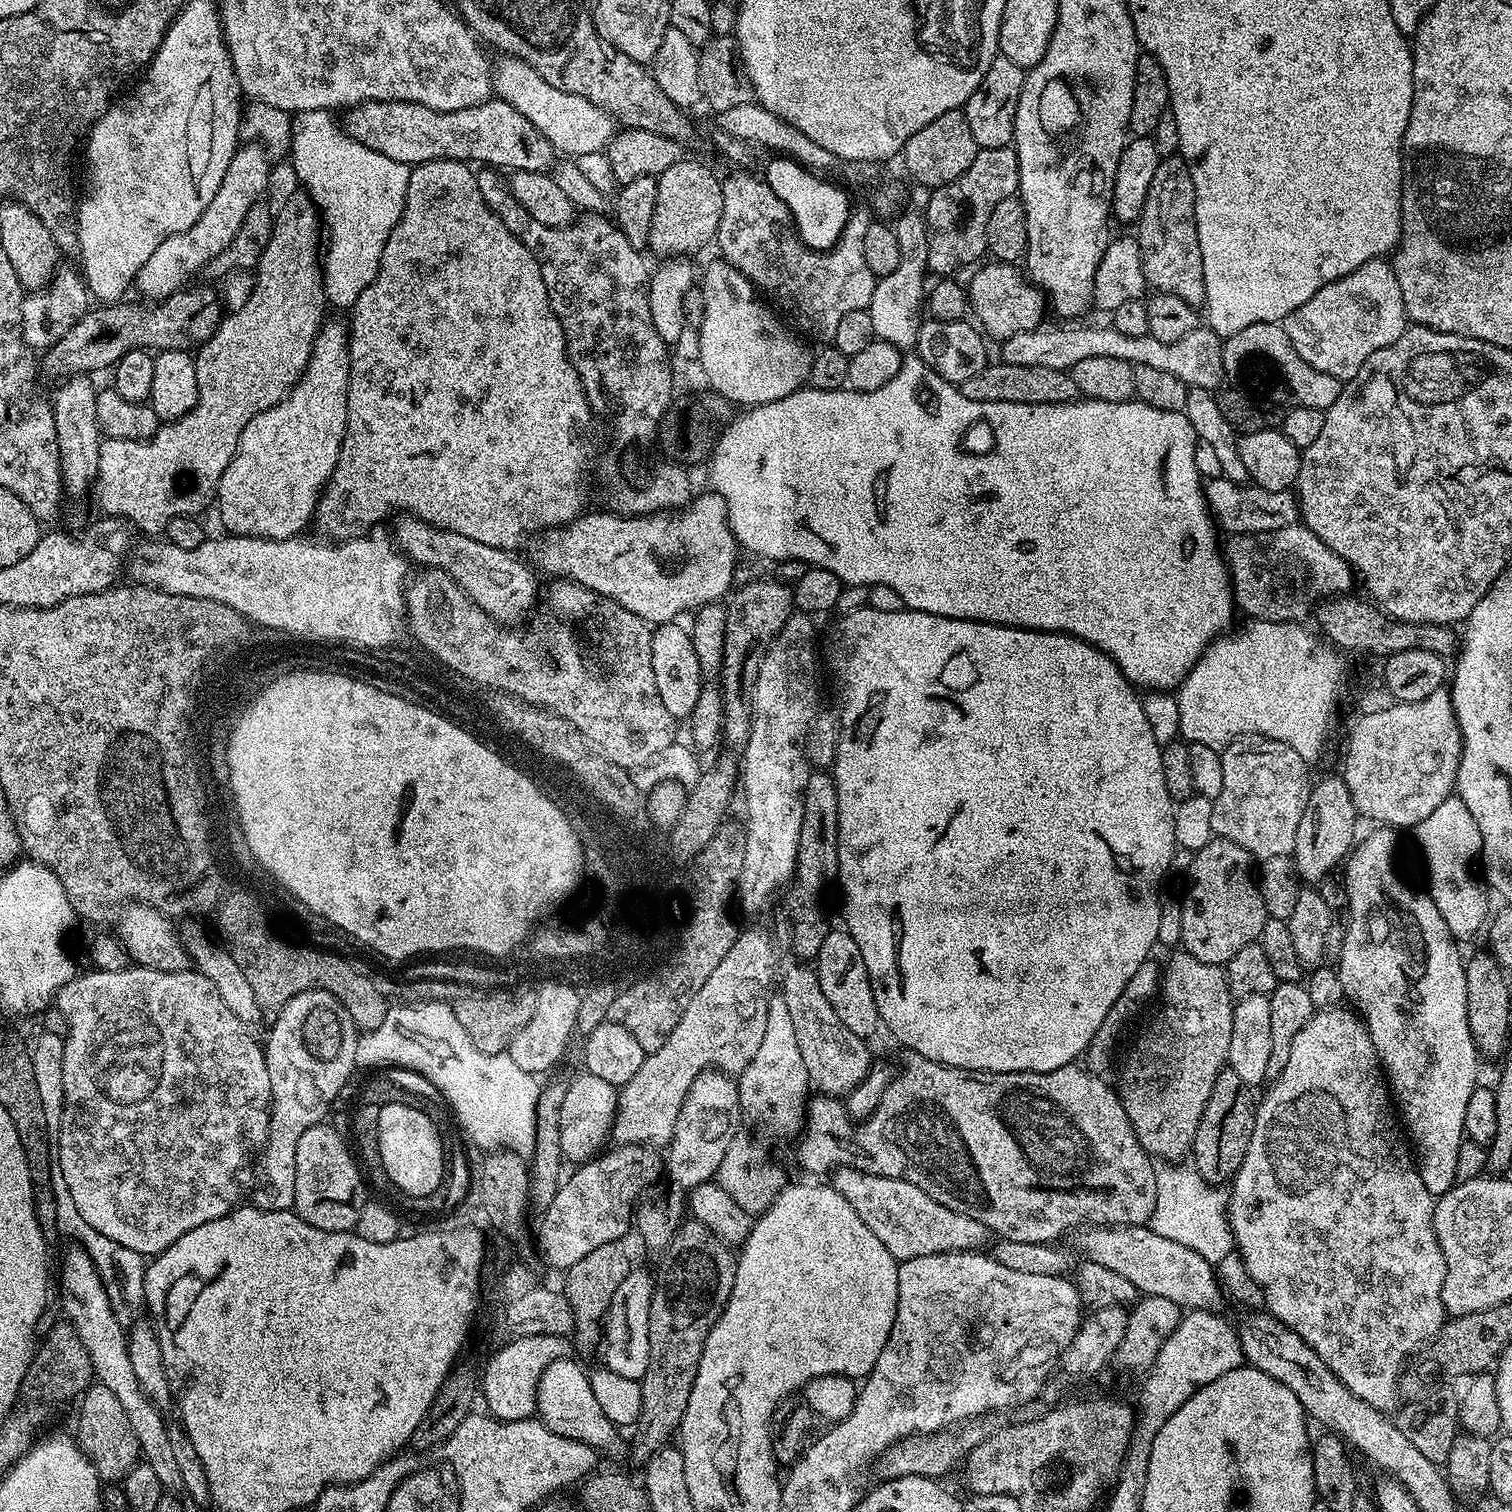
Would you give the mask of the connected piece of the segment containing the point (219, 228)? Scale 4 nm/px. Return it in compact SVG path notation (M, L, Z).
M244 142L237 147L226 170L226 178L222 178L222 186L218 186L218 194L214 194L210 206L202 210L202 218L198 218L198 222L190 226L190 230L166 238L166 242L162 242L162 246L158 246L154 254L150 254L146 266L138 270L134 288L145 296L145 301L159 302L181 291L195 272L197 274L203 270L211 259L230 245L238 228L242 226L247 211L257 204L260 195L268 188L268 161L270 156L259 143Z

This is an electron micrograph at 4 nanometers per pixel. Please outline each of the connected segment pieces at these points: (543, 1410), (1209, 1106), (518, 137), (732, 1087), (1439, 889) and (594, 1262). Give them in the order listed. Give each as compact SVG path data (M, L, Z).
M562 1359L546 1366L537 1384L536 1412L538 1419L562 1438L589 1444L597 1453L612 1452L620 1444L621 1434L615 1424L602 1414L591 1390L589 1373L576 1365L575 1359Z
M1230 1070L1220 1073L1220 1077L1214 1082L1214 1090L1210 1094L1210 1102L1206 1102L1206 1110L1202 1110L1202 1118L1198 1122L1198 1130L1194 1134L1194 1142L1190 1153L1194 1161L1194 1167L1201 1178L1210 1185L1224 1186L1236 1176L1236 1171L1242 1166L1242 1158L1246 1158L1246 1146L1250 1146L1250 1134L1254 1134L1254 1122L1256 1121L1256 1106L1258 1096L1250 1090L1249 1085L1238 1078Z
M490 98L486 102L482 102L478 106L466 106L464 110L430 110L430 106L422 106L414 102L386 102L385 100L371 100L370 102L362 102L361 104L353 104L347 109L342 116L342 127L348 136L354 138L358 142L362 142L364 146L370 146L370 150L378 150L378 154L386 154L386 158L394 158L394 162L402 162L409 166L425 164L431 160L462 160L465 162L473 162L477 160L477 165L487 166L497 170L511 170L512 172L548 172L553 167L554 149L552 144L544 135L534 126L534 122L529 122L523 114L518 114L518 110L514 110L514 106L510 106L510 102L499 98Z
M705 1070L694 1078L690 1090L686 1094L686 1102L682 1102L682 1110L678 1114L678 1122L674 1126L674 1134L666 1145L666 1180L676 1188L691 1189L693 1186L713 1179L722 1166L722 1158L726 1158L726 1150L731 1148L737 1139L736 1131L740 1128L742 1113L740 1095L736 1089L737 1081L731 1075L719 1070Z
M1453 794L1415 827L1414 834L1418 836L1428 868L1429 896L1434 906L1438 906L1450 934L1457 941L1464 942L1467 936L1474 935L1479 928L1481 931L1490 916L1488 900L1484 897L1485 889L1482 886L1481 889L1474 880L1465 862L1468 850L1475 849L1478 844L1476 823L1460 797Z
M617 1242L598 1246L598 1250L590 1250L582 1262L574 1262L564 1273L562 1291L572 1308L574 1321L575 1347L582 1353L588 1352L592 1347L599 1345L602 1340L602 1321L608 1312L610 1302L614 1298L614 1290L622 1286L622 1278L630 1271L628 1256L624 1253L623 1243Z

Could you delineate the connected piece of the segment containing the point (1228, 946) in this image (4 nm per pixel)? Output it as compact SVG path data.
M1212 836L1201 849L1198 849L1193 854L1193 861L1186 871L1186 878L1189 880L1188 889L1182 895L1182 932L1180 944L1183 951L1189 952L1194 958L1198 958L1198 962L1206 962L1207 964L1219 964L1221 966L1227 965L1230 958L1234 958L1234 954L1238 954L1238 950L1242 950L1242 946L1247 944L1254 944L1259 941L1265 922L1270 918L1266 906L1262 902L1262 894L1260 893L1259 883L1254 879L1248 871L1254 868L1253 857L1248 855L1248 852L1242 847L1238 846L1238 842L1230 842L1230 838L1222 838L1221 836Z

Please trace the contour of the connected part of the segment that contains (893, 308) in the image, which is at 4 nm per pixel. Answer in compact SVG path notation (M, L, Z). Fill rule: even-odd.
M908 208L894 220L892 229L894 238L898 238L898 270L894 270L894 274L886 274L877 279L872 301L866 310L870 314L870 322L874 322L877 340L890 342L901 350L912 350L916 346L918 330L922 323L922 309L926 304L924 279L930 276L928 222L921 209L919 212L916 208Z

